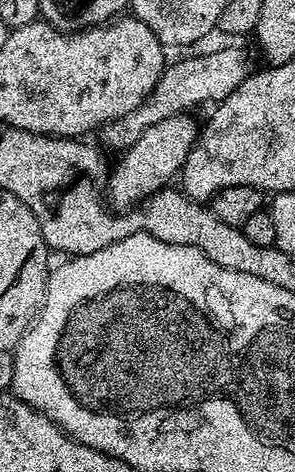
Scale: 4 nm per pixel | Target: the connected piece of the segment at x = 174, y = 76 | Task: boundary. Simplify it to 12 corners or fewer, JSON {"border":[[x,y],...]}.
{"border":[[243,47],[164,66],[153,93],[101,129],[119,153],[157,121],[229,97],[251,76]]}

